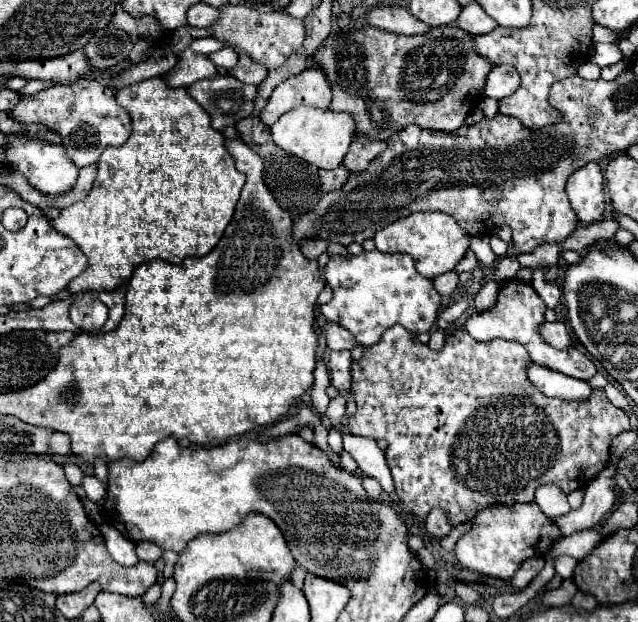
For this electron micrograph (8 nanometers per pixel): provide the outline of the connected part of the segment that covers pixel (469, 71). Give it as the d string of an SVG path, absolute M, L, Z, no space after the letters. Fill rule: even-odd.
M361 27L349 33L341 33L337 43L321 47L313 55L313 63L327 73L333 101L329 111L349 113L355 119L355 135L387 141L393 133L415 123L421 129L431 131L455 131L463 125L467 113L481 97L485 77L491 63L473 53L473 35L457 27L433 27L423 35L399 35L377 27Z

